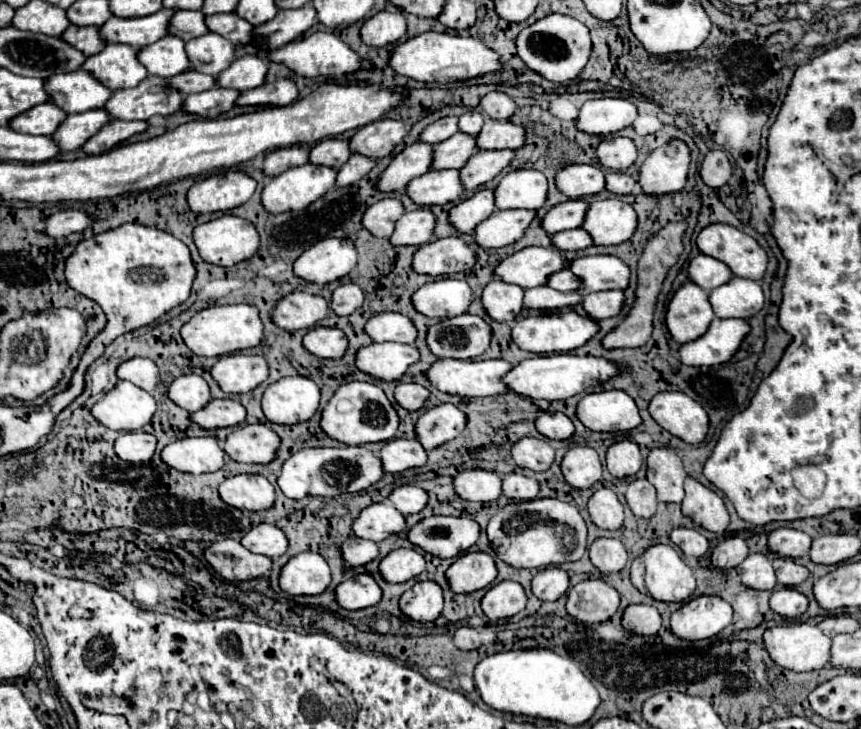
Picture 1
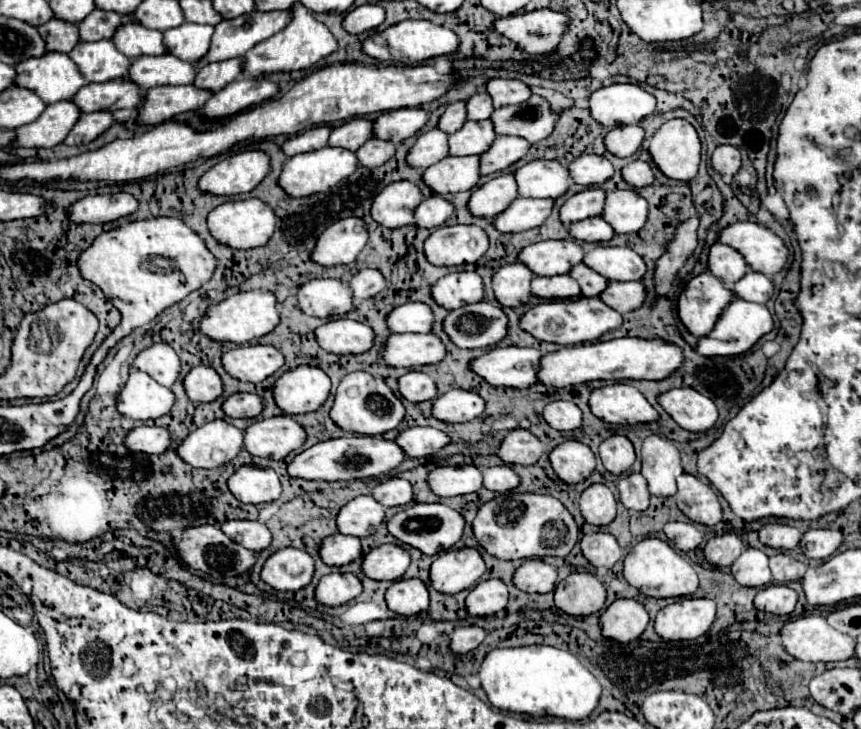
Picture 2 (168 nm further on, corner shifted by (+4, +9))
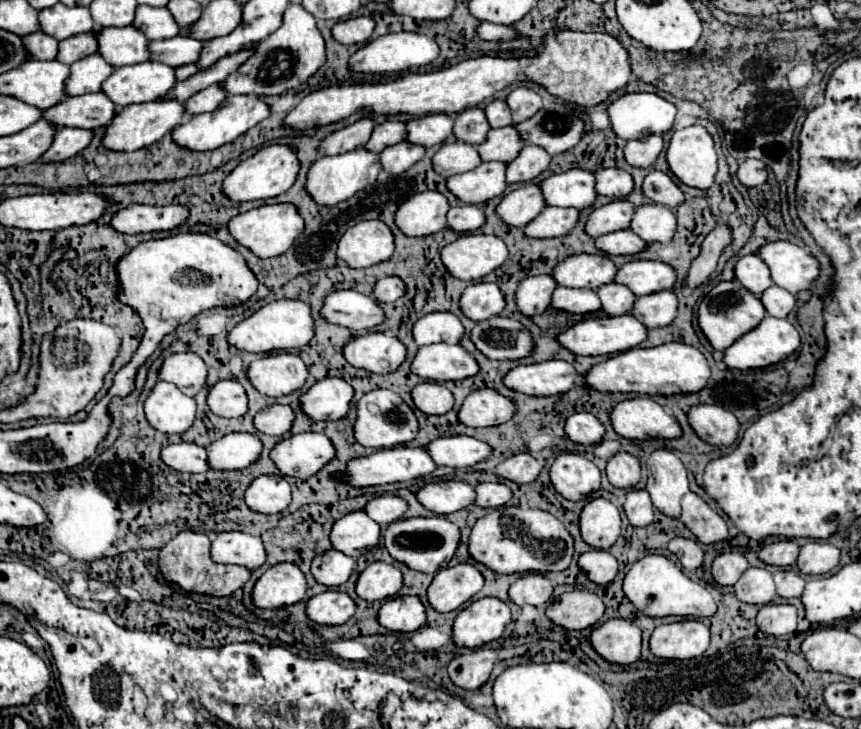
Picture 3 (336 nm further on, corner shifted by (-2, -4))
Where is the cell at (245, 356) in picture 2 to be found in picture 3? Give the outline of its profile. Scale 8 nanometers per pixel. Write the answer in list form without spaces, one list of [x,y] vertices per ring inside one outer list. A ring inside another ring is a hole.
[[[275,353],[253,361],[247,375],[259,393],[283,397],[301,389],[309,371],[299,355]]]

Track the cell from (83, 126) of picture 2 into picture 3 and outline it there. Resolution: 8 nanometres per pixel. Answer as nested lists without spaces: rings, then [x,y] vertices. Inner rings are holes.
[[[63,127],[61,131],[57,131],[57,135],[53,137],[53,143],[49,147],[49,151],[45,151],[45,155],[41,155],[41,159],[45,163],[59,163],[59,161],[67,161],[69,157],[77,155],[81,149],[85,149],[91,141],[93,133],[85,131],[85,129],[69,129]]]

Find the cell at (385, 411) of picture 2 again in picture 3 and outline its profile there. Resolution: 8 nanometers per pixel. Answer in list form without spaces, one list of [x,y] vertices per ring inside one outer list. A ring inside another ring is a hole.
[[[377,389],[361,397],[357,405],[357,421],[355,421],[355,439],[373,449],[389,449],[395,445],[405,445],[413,441],[419,433],[419,423],[413,409],[393,391]]]

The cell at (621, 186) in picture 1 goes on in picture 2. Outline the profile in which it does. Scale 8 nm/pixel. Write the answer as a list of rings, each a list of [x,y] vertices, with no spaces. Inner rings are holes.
[[[635,160],[635,162],[629,162],[627,166],[623,166],[621,170],[621,176],[623,180],[633,186],[633,188],[641,188],[641,186],[649,186],[653,182],[653,172],[649,168],[649,164],[641,162],[641,160]]]

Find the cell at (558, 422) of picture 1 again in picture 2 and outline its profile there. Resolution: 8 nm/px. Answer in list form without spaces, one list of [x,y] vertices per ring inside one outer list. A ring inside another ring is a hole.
[[[551,402],[543,410],[545,422],[555,430],[575,430],[581,426],[581,410],[573,402]]]

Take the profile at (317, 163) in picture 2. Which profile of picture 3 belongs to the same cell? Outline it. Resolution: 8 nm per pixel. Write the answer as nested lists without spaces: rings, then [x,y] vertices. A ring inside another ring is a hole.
[[[365,147],[347,151],[343,155],[333,155],[333,157],[327,155],[327,157],[321,157],[313,163],[313,167],[307,175],[307,191],[315,199],[315,203],[331,207],[331,205],[337,205],[337,203],[353,197],[359,189],[373,185],[377,175],[381,173],[381,169],[383,167],[379,161],[379,153],[373,153]]]

